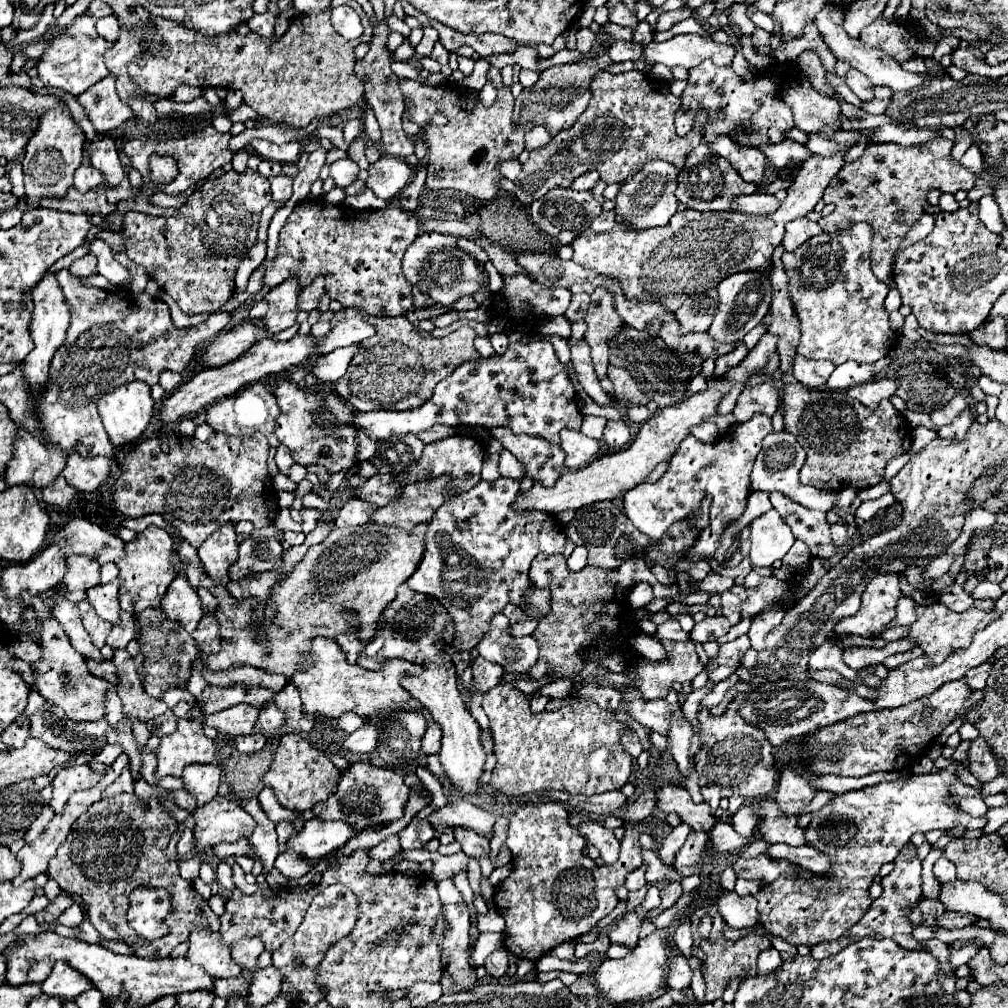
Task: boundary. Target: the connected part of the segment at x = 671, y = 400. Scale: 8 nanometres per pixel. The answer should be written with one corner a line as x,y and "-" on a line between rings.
622,327
620,333
610,341
610,365
628,369
640,391
658,407
676,405
690,397
692,391
688,385
702,371
702,359
696,353
674,351
662,339
652,337
646,331
634,331
632,327

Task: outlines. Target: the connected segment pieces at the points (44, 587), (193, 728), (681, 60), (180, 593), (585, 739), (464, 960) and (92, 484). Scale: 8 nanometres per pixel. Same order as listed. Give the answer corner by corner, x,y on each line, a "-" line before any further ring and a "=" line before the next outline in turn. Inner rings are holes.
54,543
40,551
28,563
16,563
2,569
2,587
8,599
20,599
22,591
40,595
62,581
66,557
60,553
62,543
=
182,717
178,719
178,727
172,735
160,739
160,747
156,749
156,777
162,779
166,775
180,777
182,769
192,763
212,763
216,753
216,745
202,731
200,717
=
676,35
664,43
652,41
646,45
646,61
662,63
668,67
682,65
692,69
700,65
704,59
712,59
720,67
732,65
736,49
732,45
714,43
702,35
=
176,577
168,587
160,609
168,619
180,623
188,633
194,631
198,621
202,619
202,607
196,591
188,585
186,579
=
500,681
494,689
490,689
490,691
484,695
482,707
484,707
484,711
486,711
488,719
490,719
490,731
492,731
492,737
494,737
494,755
496,755
496,767
494,767
494,771
492,771
490,785
492,785
496,791
504,793
504,795
526,795
526,793
532,793
532,791
566,791
566,793
572,793
572,795
596,795
596,793
604,793
606,789
608,789
608,791
622,789
622,787
628,783
630,775
632,775
632,757
630,757
628,751
620,745
620,735
622,735
622,731
624,731
624,729
630,729
630,727
628,727
626,723
622,723
622,721
616,719
616,711
614,711
614,709
600,709
594,699
584,699
584,697
580,697
580,695
574,695
568,705
564,705
564,707
560,707
560,709
556,709
556,711
546,711
546,713
534,715
534,713
530,711
530,699
528,699
522,691
518,691
518,689
514,687
514,681
-
620,749
622,749
622,763
616,763
616,761
614,761
614,751
620,751
=
444,879
442,883
438,883
438,893
440,893
440,901
442,901
442,909
444,909
444,939
442,939
442,969
454,979
456,987
460,991
470,991
474,989
478,977
476,977
476,971
470,967
468,959
470,959
470,953
468,953
468,947
470,947
470,935
468,935
468,929
470,929
470,913
466,909
466,903
460,895
460,891
454,887
452,879
=
70,453
66,469
62,475
66,481
80,491
98,489
110,473
110,463
106,457
84,457
78,453

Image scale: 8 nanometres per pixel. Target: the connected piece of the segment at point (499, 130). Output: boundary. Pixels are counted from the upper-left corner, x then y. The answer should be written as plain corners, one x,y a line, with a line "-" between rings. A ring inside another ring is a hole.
416,81
398,83
402,95
410,101
409,118
422,127
423,140
430,153
430,169
426,177
428,189
454,189
476,199
492,199
498,195
496,165
502,159
516,159
524,151
524,131
512,127
514,97
510,87
496,85
498,97
494,105
484,107
476,91
468,91
458,83
426,87
-
434,113
444,113
450,121
444,127
430,123

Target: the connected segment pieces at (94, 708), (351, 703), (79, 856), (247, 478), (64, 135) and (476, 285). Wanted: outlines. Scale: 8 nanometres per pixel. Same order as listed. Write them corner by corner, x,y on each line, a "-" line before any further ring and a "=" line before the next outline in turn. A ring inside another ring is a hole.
52,615
42,619
40,647
42,647
42,659
32,665
34,675
36,675
34,687
38,689
38,693
46,701
64,709
64,713
74,721
98,721
98,719
102,719
104,717
102,701
104,701
108,683
104,679
94,677
88,671
84,657
70,645
66,631
=
314,637
312,649
310,649
310,665
304,667
298,663
298,671
290,677
290,683
296,685
296,689
302,695
302,711
304,713
318,713
328,719
336,719
346,711
354,711
360,717
374,717
382,715
386,711
402,709
404,703
408,703
412,697
410,693
400,685
398,677
404,673
418,675
420,667
414,663
408,663
404,659
388,659
380,665
376,671
368,671
360,665
350,665
346,661
346,655
342,653
340,645
326,637
=
134,793
100,799
76,819
70,835
50,859
48,875
58,881
62,891
82,897
84,905
90,909
90,923
102,939
124,941
134,947
138,957
144,959
164,959
178,943
190,937
194,927
210,931
220,929
220,921
208,907
208,901
196,893
192,881
180,877
178,861
166,859
164,851
176,829
178,821
170,811
166,811
160,799
138,799
-
142,883
166,887
174,899
174,911
170,913
170,919
166,919
170,935
156,941
138,939
126,921
128,895
=
174,431
164,437
170,447
168,455
160,449
158,437
136,445
124,459
124,465
120,467
122,475
112,485
112,499
122,515
140,517
146,513
168,511
158,515
174,525
180,537
194,549
224,523
250,521
254,527
268,527
274,523
278,503
266,471
266,453
270,445
262,433
252,433
250,437
214,433
206,443
178,437
=
62,105
58,109
48,109
42,113
38,129
30,143
26,145
26,155
22,159
24,185
28,197
28,209
38,209
40,197
62,197
68,187
72,187
72,175
82,163
82,145
86,137
80,125
74,123
70,111
=
442,233
420,235
406,249
406,255
402,259
402,271
414,287
418,287
426,297
434,299
434,303
442,303
442,305
452,305
464,295
472,297
482,287
488,285
488,275
480,269
476,257
460,249
456,245
454,235
442,235

